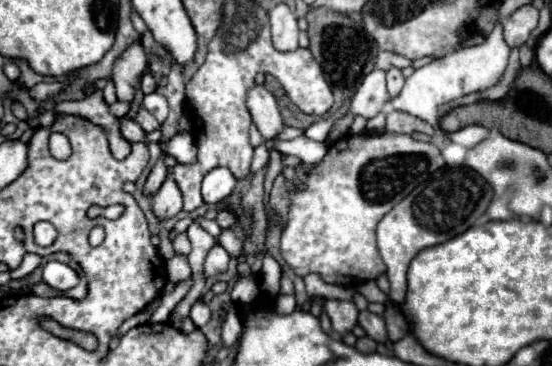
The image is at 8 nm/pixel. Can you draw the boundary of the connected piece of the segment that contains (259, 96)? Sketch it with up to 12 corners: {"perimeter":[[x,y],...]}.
{"perimeter":[[265,86],[249,88],[247,108],[265,140],[281,132],[277,102]]}

